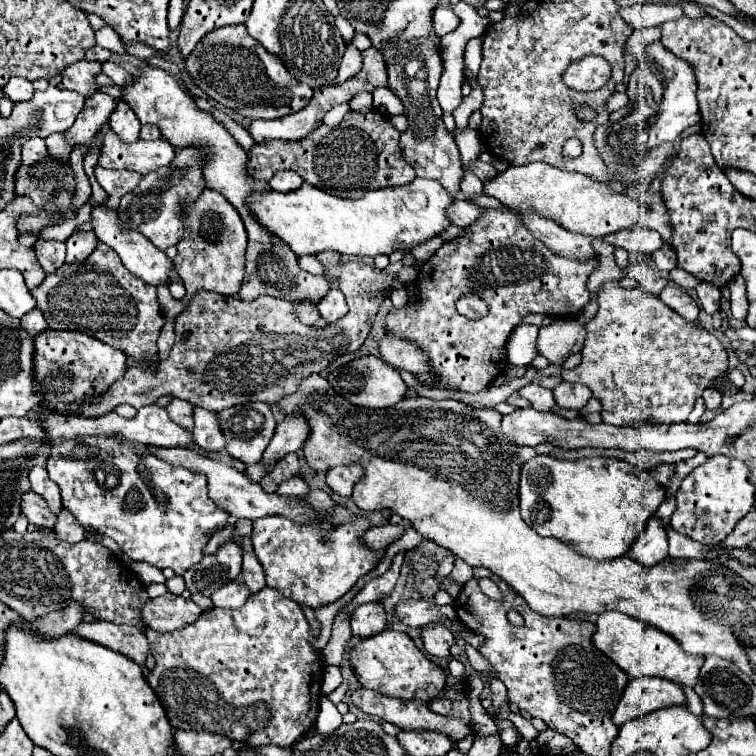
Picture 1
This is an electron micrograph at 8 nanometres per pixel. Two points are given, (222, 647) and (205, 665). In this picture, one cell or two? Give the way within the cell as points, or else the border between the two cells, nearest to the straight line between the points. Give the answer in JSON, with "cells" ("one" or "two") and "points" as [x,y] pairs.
{"cells":"one","points":[[208,652]]}

